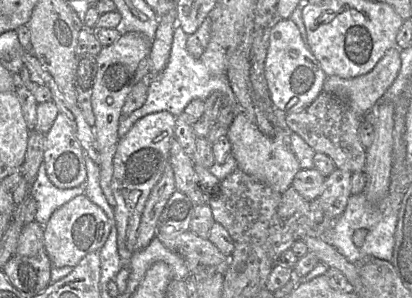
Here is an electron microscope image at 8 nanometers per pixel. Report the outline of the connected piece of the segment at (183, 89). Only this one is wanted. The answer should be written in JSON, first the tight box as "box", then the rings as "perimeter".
{"box":[118,26,238,138],"perimeter":[[[175,26],[173,32],[173,41],[171,46],[171,51],[169,55],[168,62],[165,68],[158,73],[157,75],[151,75],[148,77],[148,91],[147,91],[147,99],[143,106],[134,110],[129,116],[121,118],[118,127],[118,136],[122,138],[127,132],[130,130],[132,125],[140,118],[159,111],[167,111],[174,115],[175,117],[179,116],[182,112],[184,112],[187,104],[194,99],[206,100],[206,98],[212,93],[220,93],[223,98],[223,104],[229,104],[233,107],[236,107],[236,112],[238,110],[238,104],[236,99],[231,91],[231,87],[226,75],[214,76],[211,75],[204,64],[200,59],[194,58],[191,56],[186,49],[186,41],[187,36],[183,29],[180,26]]]}

